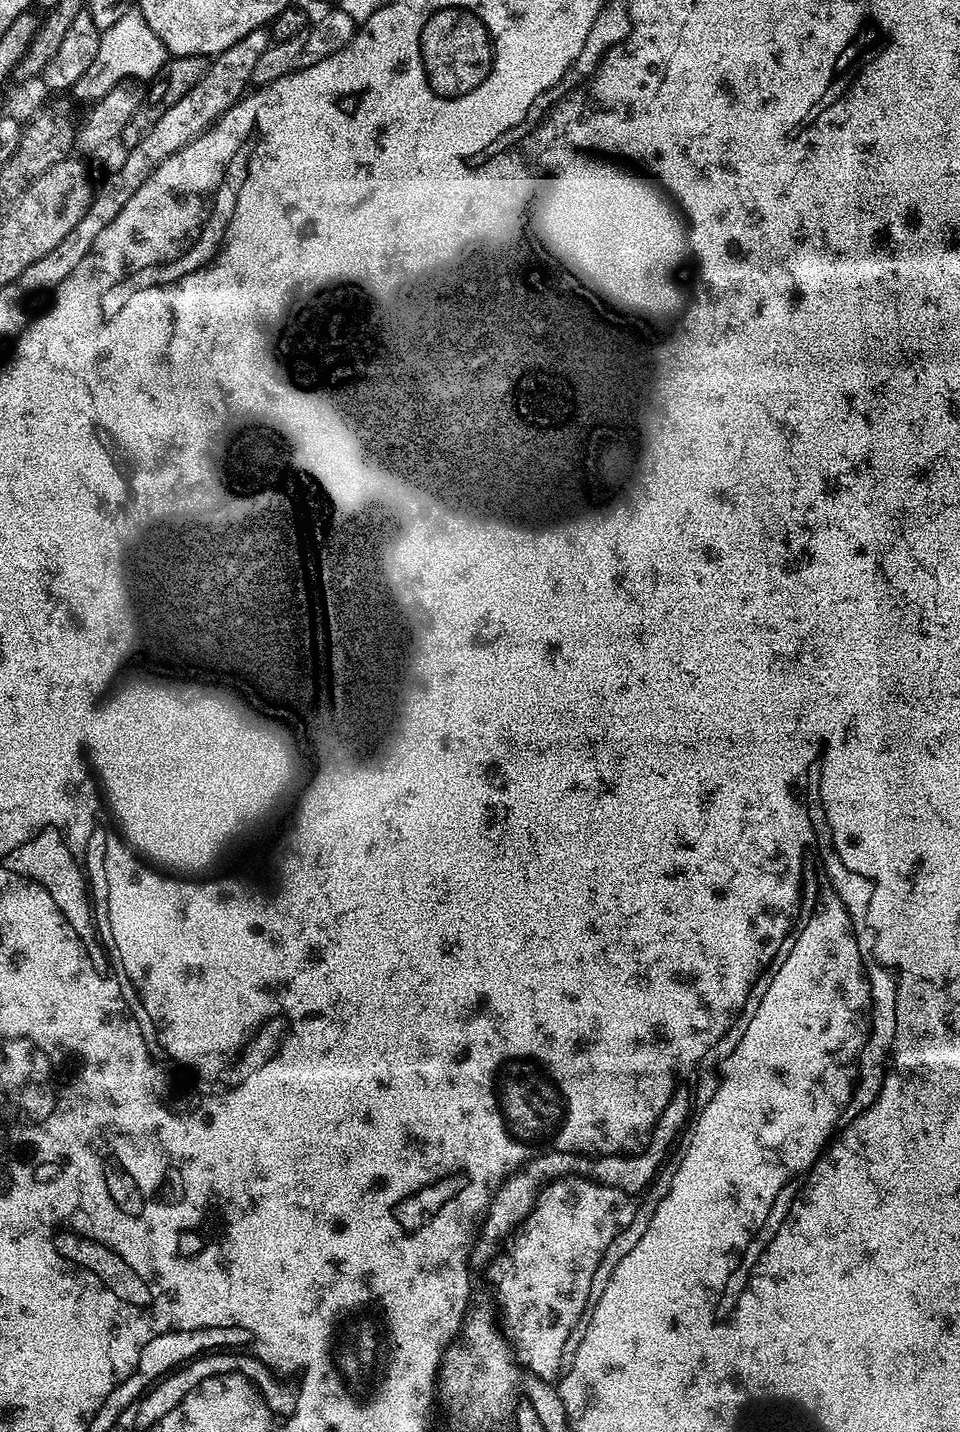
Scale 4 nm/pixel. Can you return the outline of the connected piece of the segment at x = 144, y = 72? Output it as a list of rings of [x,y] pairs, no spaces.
[[[139,7],[126,10],[126,15],[114,22],[110,30],[100,34],[98,55],[90,62],[90,70],[78,78],[74,95],[80,100],[95,102],[100,100],[112,87],[118,86],[124,80],[151,81],[162,70],[162,66],[170,58],[168,47],[160,41],[158,34],[150,30],[146,18]]]

